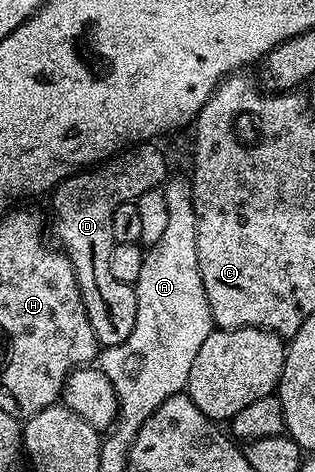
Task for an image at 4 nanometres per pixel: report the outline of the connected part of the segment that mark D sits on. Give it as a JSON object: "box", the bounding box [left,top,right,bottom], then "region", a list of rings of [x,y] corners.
{"box":[51,142,167,348],"region":[[[142,142],[140,144],[132,145],[120,152],[116,156],[110,156],[108,160],[102,160],[100,164],[93,165],[88,170],[82,170],[75,173],[74,176],[69,176],[56,188],[52,189],[51,197],[53,196],[53,228],[51,224],[51,232],[57,235],[56,243],[59,245],[60,251],[64,252],[65,257],[71,262],[71,266],[75,270],[75,278],[79,282],[79,290],[83,298],[83,306],[87,310],[87,318],[91,322],[91,330],[95,330],[95,338],[98,345],[110,348],[111,346],[119,346],[131,333],[135,330],[135,310],[137,309],[137,289],[132,284],[124,284],[118,282],[115,277],[111,275],[111,250],[114,242],[111,238],[111,218],[115,215],[115,206],[123,206],[124,204],[132,204],[136,202],[147,190],[152,188],[161,188],[163,181],[166,179],[167,171],[165,172],[165,156],[156,148],[156,143]]]}

